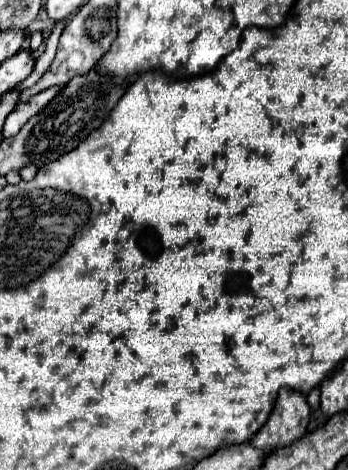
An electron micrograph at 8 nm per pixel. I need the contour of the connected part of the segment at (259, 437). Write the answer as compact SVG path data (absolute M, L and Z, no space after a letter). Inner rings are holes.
M279 390L273 414L253 438L251 444L259 450L263 448L279 448L297 442L303 434L307 434L309 426L309 404L303 394L295 390Z

